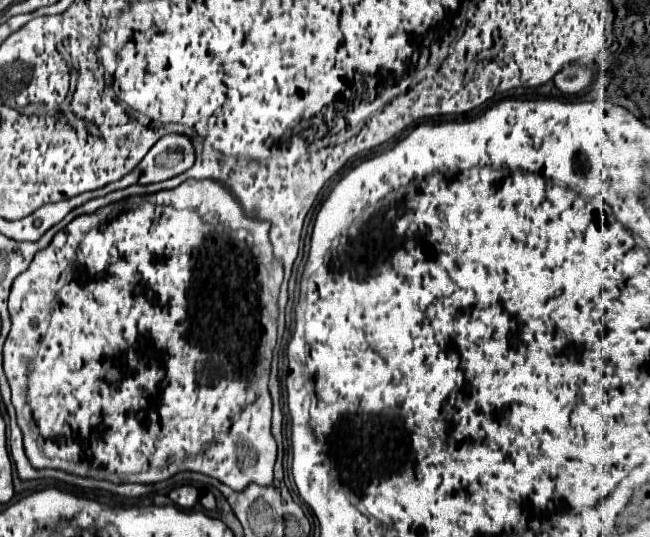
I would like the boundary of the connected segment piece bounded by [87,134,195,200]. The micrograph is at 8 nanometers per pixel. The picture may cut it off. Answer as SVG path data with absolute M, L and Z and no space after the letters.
M167 134L147 152L143 162L139 162L139 166L135 166L135 170L131 170L127 176L123 176L117 182L111 182L99 190L87 192L87 200L105 196L113 190L121 190L121 188L127 188L137 182L153 184L153 182L161 182L161 180L179 176L185 170L189 170L193 166L193 162L195 162L195 148L193 148L191 140L185 134Z

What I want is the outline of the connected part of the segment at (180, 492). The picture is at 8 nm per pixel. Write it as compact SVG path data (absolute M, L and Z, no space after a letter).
M181 486L177 490L173 490L169 494L169 498L173 500L173 504L177 504L179 508L193 508L199 502L199 492L195 486Z

